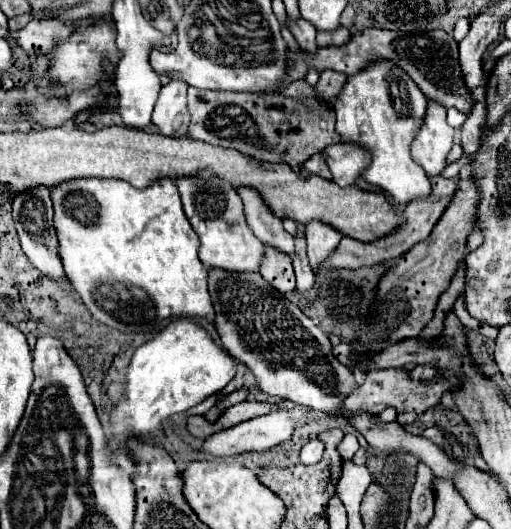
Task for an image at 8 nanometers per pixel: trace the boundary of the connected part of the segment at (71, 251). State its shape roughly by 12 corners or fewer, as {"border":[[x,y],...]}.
{"border":[[175,182],[51,190],[91,316],[157,334],[213,322]]}

